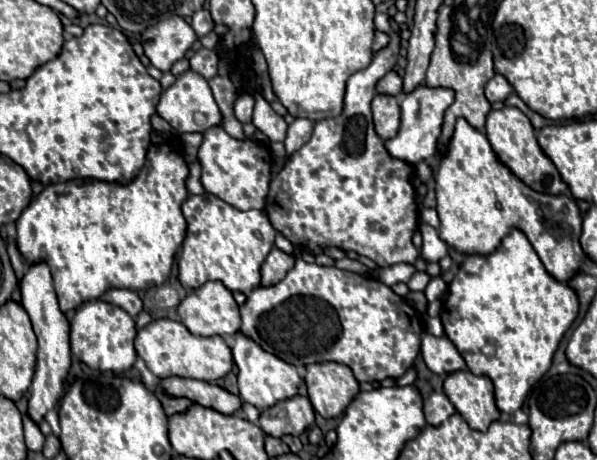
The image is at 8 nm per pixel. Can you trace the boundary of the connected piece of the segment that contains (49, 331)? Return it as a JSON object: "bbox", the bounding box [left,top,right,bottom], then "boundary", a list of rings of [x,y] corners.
{"bbox":[20,263,72,423],"boundary":[[[30,263],[26,267],[24,277],[20,279],[20,295],[22,295],[22,307],[30,315],[34,333],[38,337],[38,351],[36,351],[36,371],[30,385],[30,397],[28,397],[28,417],[34,423],[42,423],[48,411],[52,411],[60,397],[64,395],[64,377],[68,375],[70,363],[72,363],[72,351],[70,351],[70,323],[66,315],[58,307],[52,275],[46,263]]]}

